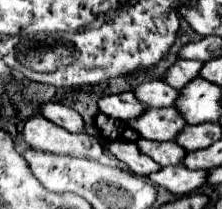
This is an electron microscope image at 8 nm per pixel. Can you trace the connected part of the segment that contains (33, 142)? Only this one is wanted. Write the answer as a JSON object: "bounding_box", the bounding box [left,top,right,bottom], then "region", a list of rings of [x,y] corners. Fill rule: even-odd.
{"bounding_box":[23,115,105,159],"region":[[[33,115],[23,125],[23,141],[39,151],[47,153],[67,153],[81,155],[89,159],[99,159],[105,149],[103,145],[87,133],[69,133],[41,115]]]}

